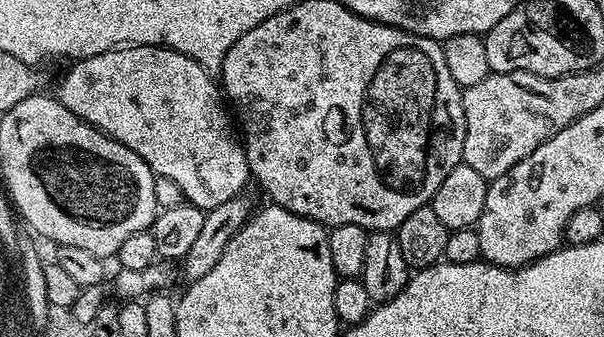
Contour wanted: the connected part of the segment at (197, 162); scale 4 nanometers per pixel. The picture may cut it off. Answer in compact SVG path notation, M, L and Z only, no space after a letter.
M127 45L71 62L69 66L58 87L59 102L85 123L92 124L98 131L120 141L120 145L135 151L153 169L155 176L176 181L185 202L209 209L239 198L240 193L245 192L242 190L246 182L249 184L252 179L246 148L236 134L219 84L196 60L173 51L171 47Z

